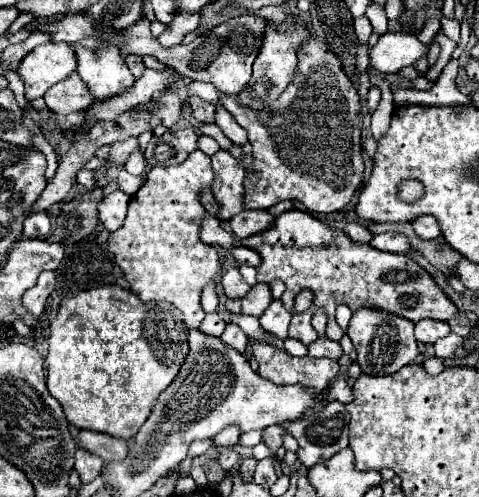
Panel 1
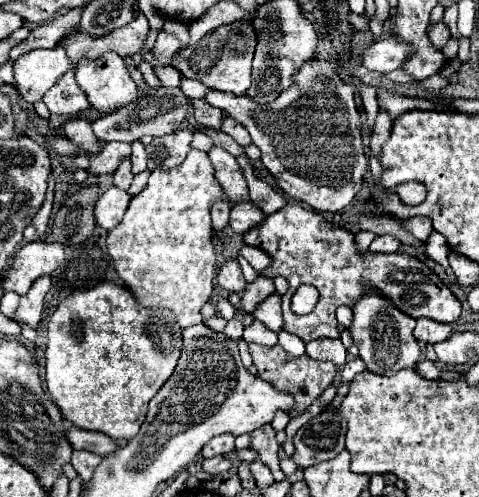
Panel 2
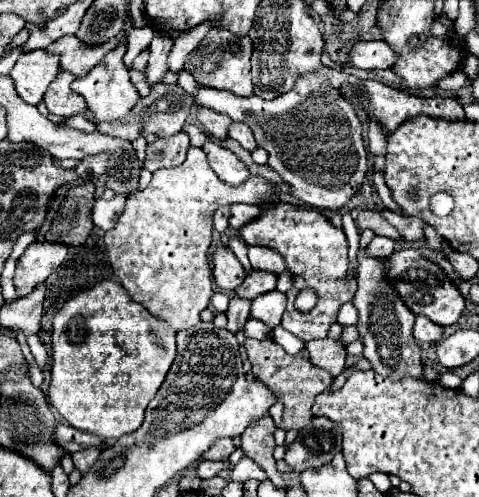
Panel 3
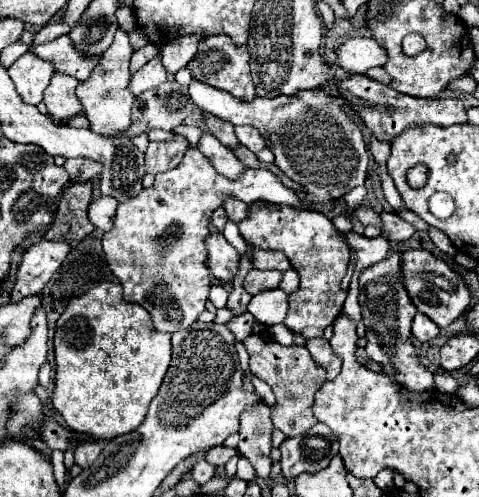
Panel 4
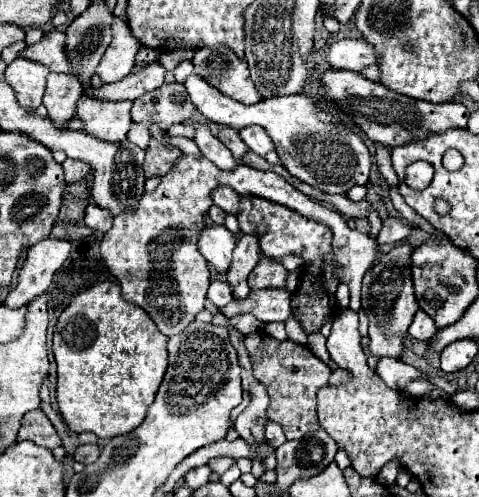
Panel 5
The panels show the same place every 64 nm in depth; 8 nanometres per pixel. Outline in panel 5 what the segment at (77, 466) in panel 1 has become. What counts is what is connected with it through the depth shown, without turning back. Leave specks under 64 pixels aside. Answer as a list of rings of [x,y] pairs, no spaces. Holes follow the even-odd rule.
[[[84,444],[84,446],[78,446],[76,452],[74,452],[74,460],[76,462],[84,462],[84,464],[96,462],[98,456],[100,456],[98,444]]]

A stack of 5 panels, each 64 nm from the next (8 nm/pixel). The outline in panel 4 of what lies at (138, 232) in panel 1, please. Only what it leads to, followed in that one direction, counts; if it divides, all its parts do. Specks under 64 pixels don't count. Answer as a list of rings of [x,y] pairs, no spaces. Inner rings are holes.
[[[192,148],[192,150],[186,150],[182,162],[176,168],[156,176],[156,182],[152,188],[142,190],[128,204],[118,204],[114,228],[110,232],[106,232],[102,238],[106,262],[110,264],[112,274],[120,280],[120,284],[124,288],[124,300],[136,302],[142,308],[146,308],[154,320],[154,326],[160,332],[174,334],[174,332],[186,330],[190,324],[196,322],[196,318],[200,316],[200,312],[206,306],[208,290],[210,290],[212,282],[210,282],[210,268],[206,264],[204,236],[208,236],[210,216],[212,216],[214,208],[218,208],[222,204],[224,196],[236,196],[246,204],[252,204],[258,200],[258,202],[286,204],[292,208],[308,208],[302,202],[302,198],[296,192],[292,192],[290,188],[286,188],[280,182],[280,178],[276,174],[272,174],[270,170],[246,168],[240,178],[230,180],[230,178],[218,174],[212,168],[210,160],[198,148]]]

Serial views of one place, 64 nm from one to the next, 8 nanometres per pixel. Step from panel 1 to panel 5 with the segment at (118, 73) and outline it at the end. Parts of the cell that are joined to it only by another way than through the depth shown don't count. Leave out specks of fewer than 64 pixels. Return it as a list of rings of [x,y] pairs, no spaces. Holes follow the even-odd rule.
[[[114,16],[112,32],[114,38],[96,68],[96,74],[102,78],[102,84],[118,82],[128,76],[134,66],[134,56],[140,50],[140,44],[136,44],[136,38],[132,36],[132,32],[128,32],[128,26],[122,18]],[[84,94],[76,116],[90,136],[104,142],[124,142],[130,130],[130,108],[132,102],[98,102]]]

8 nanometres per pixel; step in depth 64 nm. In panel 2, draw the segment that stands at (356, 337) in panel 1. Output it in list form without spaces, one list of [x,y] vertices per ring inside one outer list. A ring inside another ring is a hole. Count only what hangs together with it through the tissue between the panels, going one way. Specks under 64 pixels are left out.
[[[368,288],[362,298],[354,304],[354,322],[350,326],[354,344],[360,350],[360,358],[366,362],[368,370],[374,374],[396,374],[404,368],[416,368],[420,358],[420,346],[412,336],[416,320],[404,314],[400,308],[392,304],[386,296],[380,296],[376,290]]]

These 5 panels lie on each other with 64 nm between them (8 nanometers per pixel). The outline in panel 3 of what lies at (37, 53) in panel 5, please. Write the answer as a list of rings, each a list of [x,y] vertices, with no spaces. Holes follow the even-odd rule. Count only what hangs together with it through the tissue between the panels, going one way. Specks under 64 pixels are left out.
[[[64,36],[56,42],[52,42],[48,48],[44,48],[50,54],[60,56],[60,70],[66,70],[70,74],[86,76],[90,68],[94,68],[104,54],[108,54],[116,46],[116,40],[112,44],[104,44],[104,48],[88,48],[86,44],[80,44],[76,36]]]

